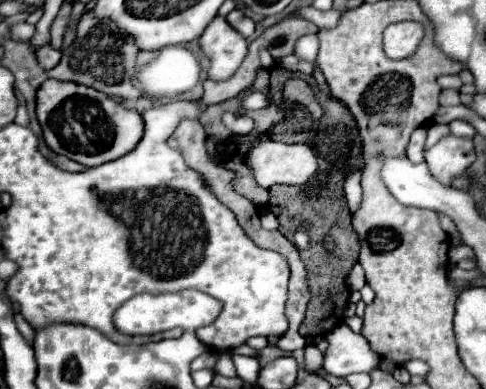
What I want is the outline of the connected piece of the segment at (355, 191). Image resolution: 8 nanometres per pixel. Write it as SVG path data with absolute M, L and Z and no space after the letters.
M355 171L353 175L349 175L343 183L343 189L345 189L345 197L347 197L347 203L349 203L349 209L355 211L359 201L361 201L361 171Z

